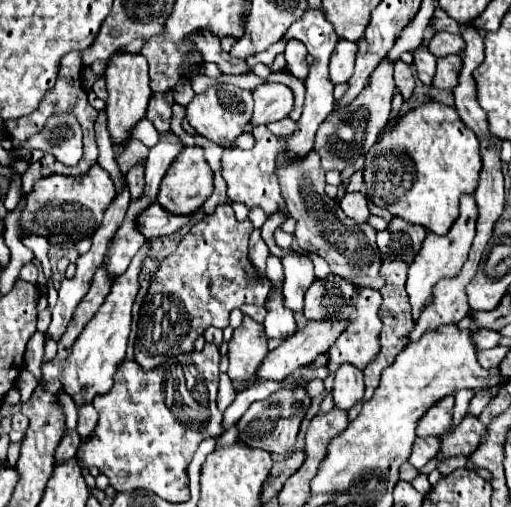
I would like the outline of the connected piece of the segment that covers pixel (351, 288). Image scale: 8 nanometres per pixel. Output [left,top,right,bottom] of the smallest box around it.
[303,275,381,373]

